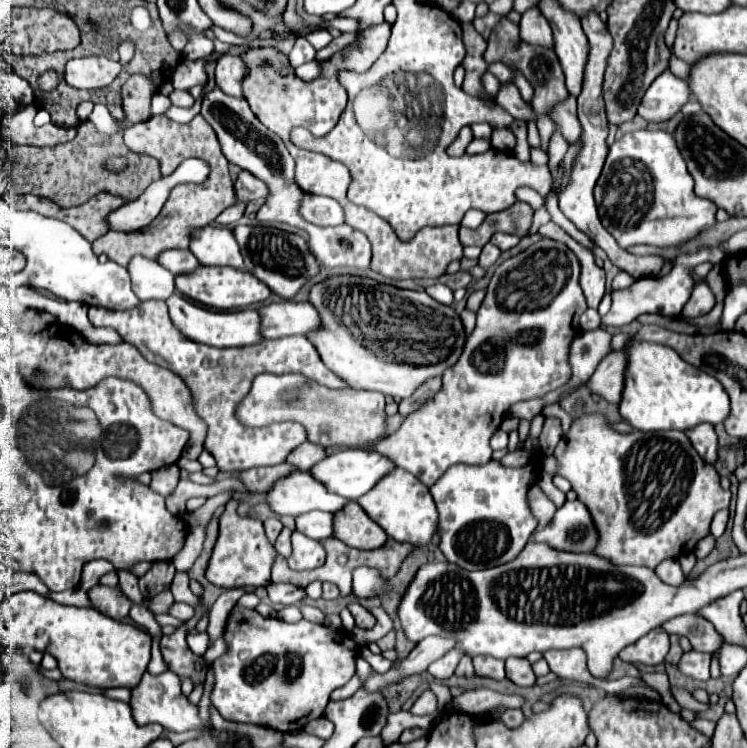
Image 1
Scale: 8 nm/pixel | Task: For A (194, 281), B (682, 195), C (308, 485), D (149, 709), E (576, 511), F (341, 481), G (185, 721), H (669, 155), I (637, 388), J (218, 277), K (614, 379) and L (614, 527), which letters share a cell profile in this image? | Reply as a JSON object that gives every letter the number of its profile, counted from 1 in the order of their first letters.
{"A":1,"B":2,"C":3,"D":4,"E":5,"F":6,"G":4,"H":2,"I":7,"J":1,"K":8,"L":9}

